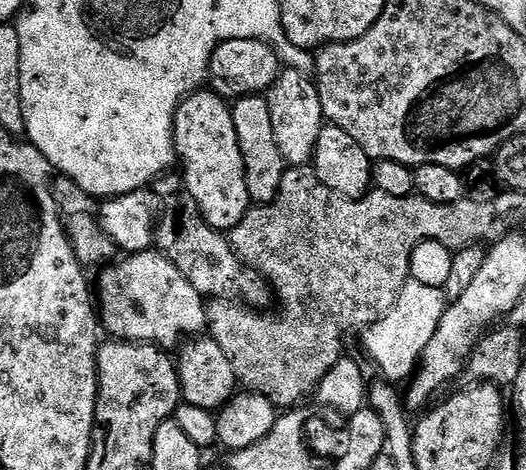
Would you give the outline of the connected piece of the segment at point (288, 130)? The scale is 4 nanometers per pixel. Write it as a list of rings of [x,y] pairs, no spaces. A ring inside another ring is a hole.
[[[285,69],[271,90],[267,91],[266,97],[278,149],[282,152],[287,165],[289,167],[309,165],[315,159],[318,136],[326,125],[322,100],[318,96],[315,81],[303,70]]]

